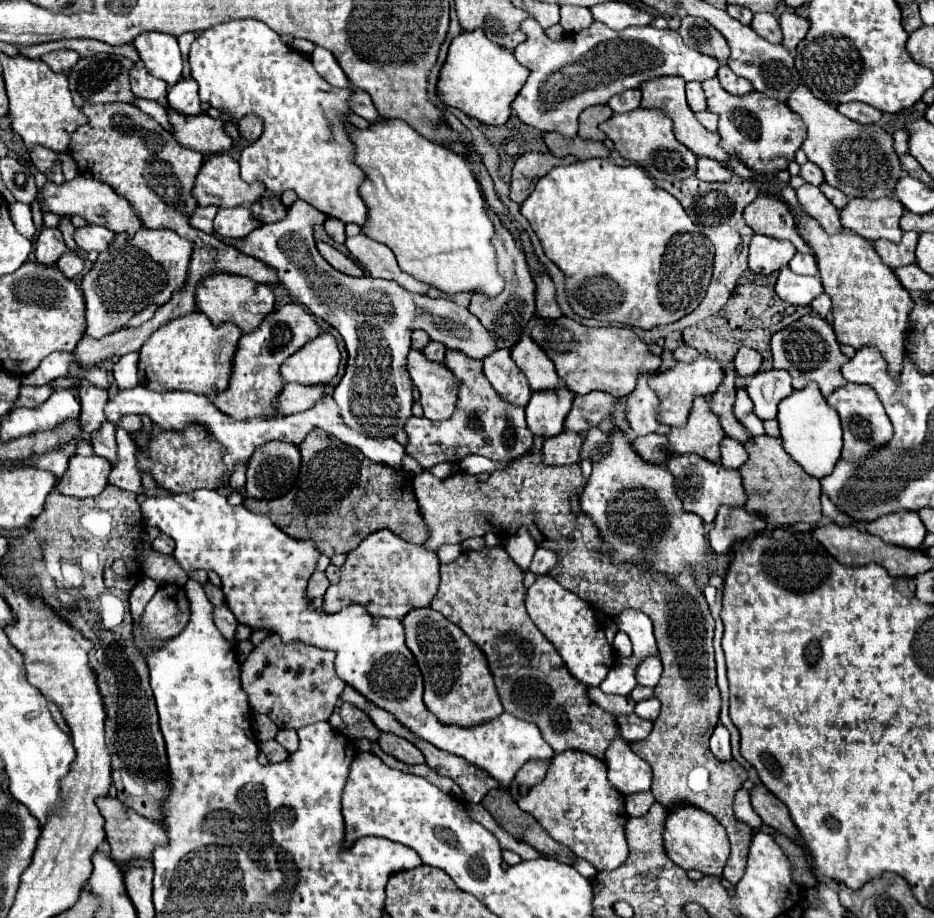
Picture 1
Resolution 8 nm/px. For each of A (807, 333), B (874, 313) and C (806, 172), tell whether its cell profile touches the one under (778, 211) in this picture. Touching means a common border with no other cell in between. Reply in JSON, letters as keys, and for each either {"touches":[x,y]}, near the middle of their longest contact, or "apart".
{"A":"apart","B":{"touches":[797,231]},"C":"apart"}

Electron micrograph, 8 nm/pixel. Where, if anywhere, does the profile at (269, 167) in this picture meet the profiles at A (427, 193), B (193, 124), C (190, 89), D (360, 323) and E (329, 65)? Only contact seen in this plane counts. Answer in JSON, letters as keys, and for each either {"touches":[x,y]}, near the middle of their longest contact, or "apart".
{"A":{"touches":[363,180]},"B":{"touches":[216,116]},"C":{"touches":[198,87]},"D":{"touches":[313,207]},"E":{"touches":[323,77]}}

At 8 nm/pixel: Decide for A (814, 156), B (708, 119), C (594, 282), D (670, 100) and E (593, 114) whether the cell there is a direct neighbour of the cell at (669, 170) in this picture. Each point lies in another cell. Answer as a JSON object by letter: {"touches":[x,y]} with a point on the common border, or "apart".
{"A":"apart","B":"apart","C":{"touches":[645,171]},"D":{"touches":[673,128]},"E":{"touches":[601,124]}}

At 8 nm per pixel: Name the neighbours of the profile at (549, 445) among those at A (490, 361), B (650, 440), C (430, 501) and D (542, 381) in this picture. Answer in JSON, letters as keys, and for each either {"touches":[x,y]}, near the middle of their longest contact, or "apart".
{"A":"apart","B":"apart","C":{"touches":[553,465]},"D":"apart"}

